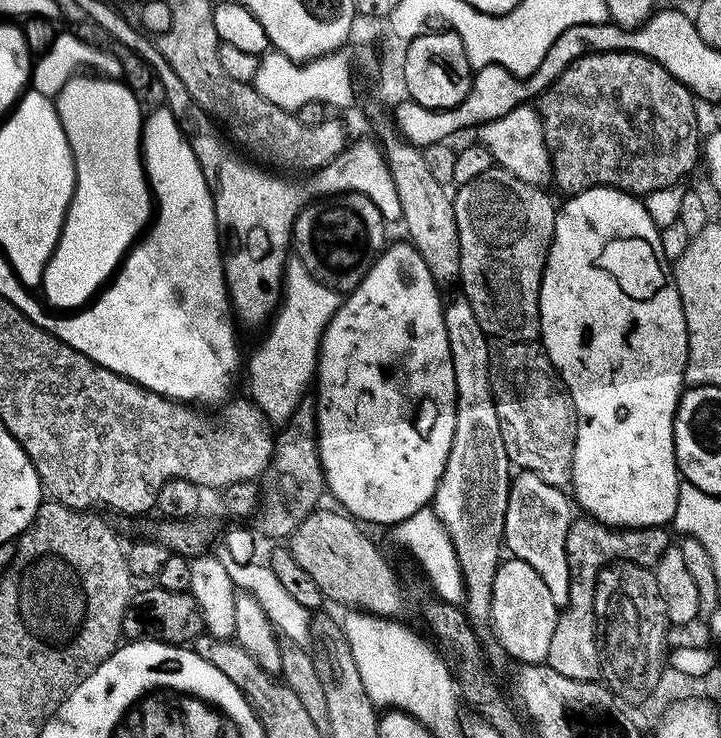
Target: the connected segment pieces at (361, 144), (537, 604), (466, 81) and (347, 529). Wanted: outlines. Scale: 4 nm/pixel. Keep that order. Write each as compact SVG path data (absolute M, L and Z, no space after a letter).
M360 140L357 144L349 143L344 151L337 154L327 166L317 168L311 173L309 180L312 181L309 182L308 188L313 192L311 195L316 198L335 196L342 192L360 192L366 198L370 198L374 206L378 206L385 221L399 221L402 216L402 207L384 153L379 143L368 140Z
M513 556L501 561L492 587L490 624L493 624L501 646L510 657L520 664L545 663L549 656L550 643L554 638L559 613L560 606L554 602L546 582L532 566Z
M425 30L409 42L406 55L406 90L408 99L427 108L453 108L466 98L472 85L474 69L466 58L462 38L451 30Z
M321 506L296 527L290 537L294 562L318 582L325 601L333 600L336 604L345 604L348 610L370 612L374 616L403 617L404 592L395 570L353 517L335 511Z

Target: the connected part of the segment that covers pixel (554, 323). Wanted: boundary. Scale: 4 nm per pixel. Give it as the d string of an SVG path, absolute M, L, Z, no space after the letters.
M588 188L585 192L577 192L569 195L565 204L559 205L556 213L556 225L554 226L554 238L548 251L548 261L544 267L544 277L540 283L540 334L539 343L542 345L544 352L550 358L550 362L556 367L556 373L564 379L564 385L568 388L568 393L572 396L574 410L576 411L576 441L574 442L574 462L572 463L572 483L570 485L571 495L575 503L580 504L585 513L594 520L600 520L604 524L609 524L611 528L659 528L672 524L674 510L678 506L678 490L682 483L679 468L676 467L676 447L674 446L674 418L676 417L676 407L680 397L686 388L684 378L684 367L688 361L688 331L686 330L686 318L684 317L684 307L680 301L680 295L676 289L676 278L673 269L664 261L664 244L660 241L662 236L661 229L656 227L656 223L650 218L650 214L644 209L643 203L637 197L630 195L628 192L620 192L617 188Z

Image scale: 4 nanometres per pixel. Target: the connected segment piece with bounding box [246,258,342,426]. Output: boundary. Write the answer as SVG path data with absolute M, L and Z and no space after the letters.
M288 260L282 285L282 307L275 313L271 321L272 329L265 334L260 349L253 354L252 361L246 364L248 388L252 391L250 399L264 411L273 425L280 426L291 421L294 410L305 399L304 387L307 384L309 387L314 380L320 337L324 335L324 327L341 303L341 293L323 288L299 260Z

